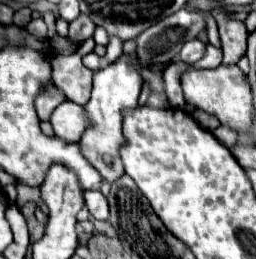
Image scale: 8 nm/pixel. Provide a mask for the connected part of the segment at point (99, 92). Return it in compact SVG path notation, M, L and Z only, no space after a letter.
M126 54L118 62L106 66L94 74L92 98L84 106L90 124L80 138L80 152L84 154L84 158L88 158L88 162L92 162L92 166L96 166L96 170L102 176L102 182L106 182L106 184L112 184L116 178L124 176L124 166L120 162L120 152L118 152L120 146L124 144L122 112L138 106L138 94L140 94L142 82L144 80L140 76L138 60L134 56L126 56Z

